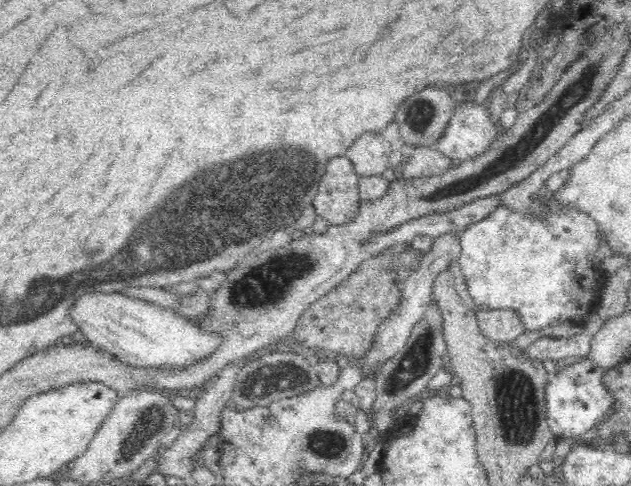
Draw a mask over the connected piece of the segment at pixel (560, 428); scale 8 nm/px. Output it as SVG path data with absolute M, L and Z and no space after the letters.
M589 356L582 362L567 365L555 374L551 373L545 390L545 405L547 405L547 423L551 431L558 437L571 438L589 432L611 409L615 397L603 385L605 368L597 365Z

